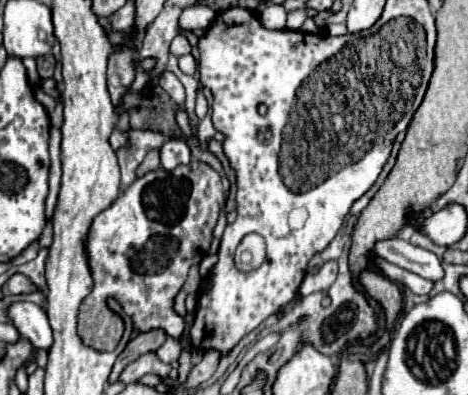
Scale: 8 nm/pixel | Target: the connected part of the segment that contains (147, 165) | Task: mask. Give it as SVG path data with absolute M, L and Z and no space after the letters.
M150 151L150 153L144 157L144 161L140 163L140 167L136 169L136 177L146 175L148 171L156 171L158 167L160 167L160 155L158 155L158 151Z

